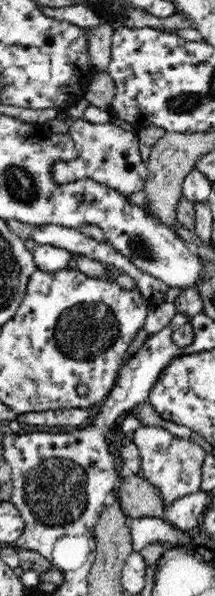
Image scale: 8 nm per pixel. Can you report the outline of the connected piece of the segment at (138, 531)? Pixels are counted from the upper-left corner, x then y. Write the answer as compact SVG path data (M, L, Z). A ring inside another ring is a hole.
M164 517L132 518L129 521L132 535L133 554L138 557L139 551L150 544L169 545L191 542L188 533L173 526Z

